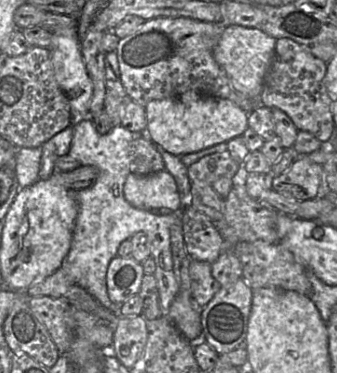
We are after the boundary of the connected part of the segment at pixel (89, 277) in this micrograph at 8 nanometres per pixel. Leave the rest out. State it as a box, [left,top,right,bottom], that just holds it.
[61,118,180,317]

